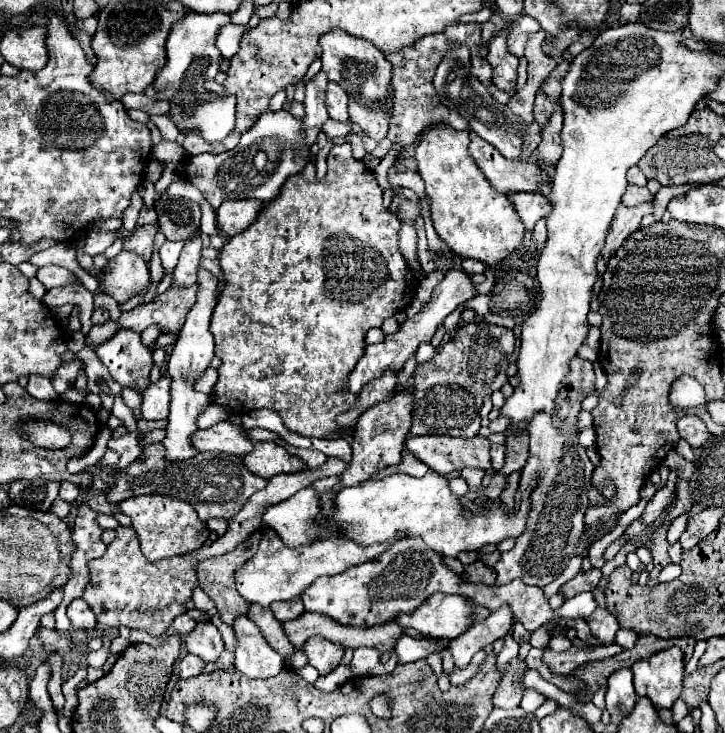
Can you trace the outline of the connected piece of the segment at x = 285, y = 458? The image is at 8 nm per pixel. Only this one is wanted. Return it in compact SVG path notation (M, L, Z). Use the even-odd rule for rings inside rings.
M256 441L254 449L248 455L244 455L244 463L250 471L254 471L254 475L262 475L264 479L270 479L278 473L296 473L306 467L298 457L290 455L284 447L260 441Z

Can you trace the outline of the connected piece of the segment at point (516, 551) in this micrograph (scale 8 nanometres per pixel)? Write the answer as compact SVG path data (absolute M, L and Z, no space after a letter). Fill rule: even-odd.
M578 357L570 363L570 375L562 381L562 391L558 393L558 415L564 419L564 429L556 429L550 415L534 415L528 435L530 435L530 457L522 469L520 487L516 491L516 501L522 493L530 489L530 513L526 531L516 537L516 545L502 553L494 571L498 573L494 587L506 585L512 579L522 579L526 585L544 587L554 581L568 565L572 553L576 553L578 541L584 533L584 513L588 509L590 475L594 471L586 449L580 447L576 437L576 417L580 413L580 403L584 397L594 393L594 371L592 363ZM536 479L536 481L534 481Z

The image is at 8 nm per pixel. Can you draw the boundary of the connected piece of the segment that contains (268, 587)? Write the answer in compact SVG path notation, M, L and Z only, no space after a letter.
M266 529L256 555L234 573L236 591L244 597L244 601L258 603L260 607L268 607L274 601L290 601L294 597L300 597L306 587L310 587L318 577L332 577L350 565L370 561L390 545L392 543L382 543L378 547L358 547L348 539L322 539L318 543L310 543L310 547L290 549L282 543L282 539L278 539L276 531Z

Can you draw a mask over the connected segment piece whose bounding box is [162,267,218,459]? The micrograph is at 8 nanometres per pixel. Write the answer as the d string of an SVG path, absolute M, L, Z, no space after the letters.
M198 267L198 283L200 283L198 301L190 309L190 315L186 317L186 323L184 323L180 335L178 335L178 341L174 343L170 359L168 359L168 375L172 379L172 385L170 385L170 415L168 415L166 437L162 441L164 447L166 447L168 459L190 459L198 453L192 445L192 435L194 435L194 431L198 431L196 419L198 419L200 413L204 413L212 405L210 395L196 391L194 383L204 375L204 371L210 367L210 361L214 357L214 337L210 335L208 327L210 327L212 311L216 307L214 291L218 287L218 281L210 275L210 271Z

